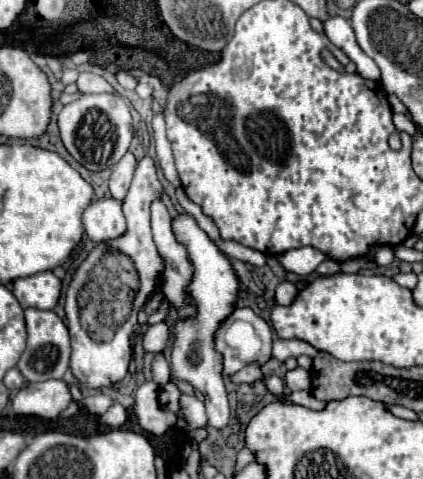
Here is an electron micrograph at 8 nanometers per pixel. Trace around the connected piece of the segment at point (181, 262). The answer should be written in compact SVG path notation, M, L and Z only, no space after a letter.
M162 201L152 203L152 235L158 253L166 263L162 293L172 303L178 317L192 317L192 305L184 301L184 289L188 289L188 281L192 281L192 261L188 261L184 245L176 241L176 235L172 233L172 217Z

